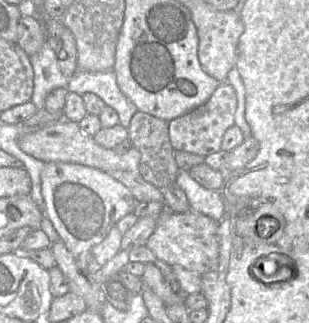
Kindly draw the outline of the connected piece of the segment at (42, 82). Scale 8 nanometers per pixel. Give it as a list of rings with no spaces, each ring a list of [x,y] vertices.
[[[46,42],[29,59],[34,71],[34,90],[30,102],[40,111],[45,108],[49,92],[57,88],[66,88],[70,78],[62,74],[56,53]]]

